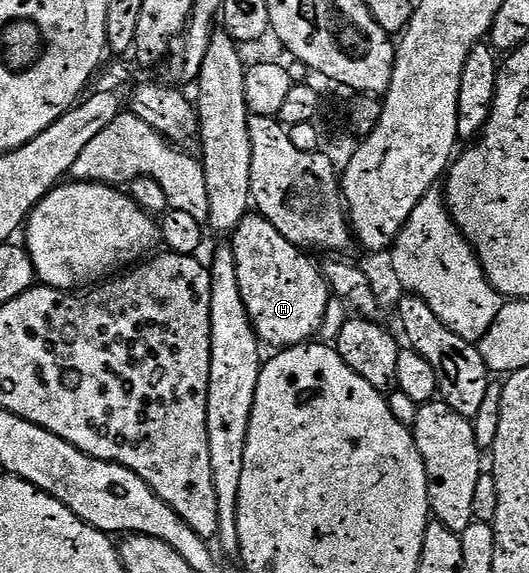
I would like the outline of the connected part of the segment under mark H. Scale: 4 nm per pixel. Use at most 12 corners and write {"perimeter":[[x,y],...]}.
{"perimeter":[[264,215],[235,226],[251,326],[286,349],[320,334],[324,276]]}

